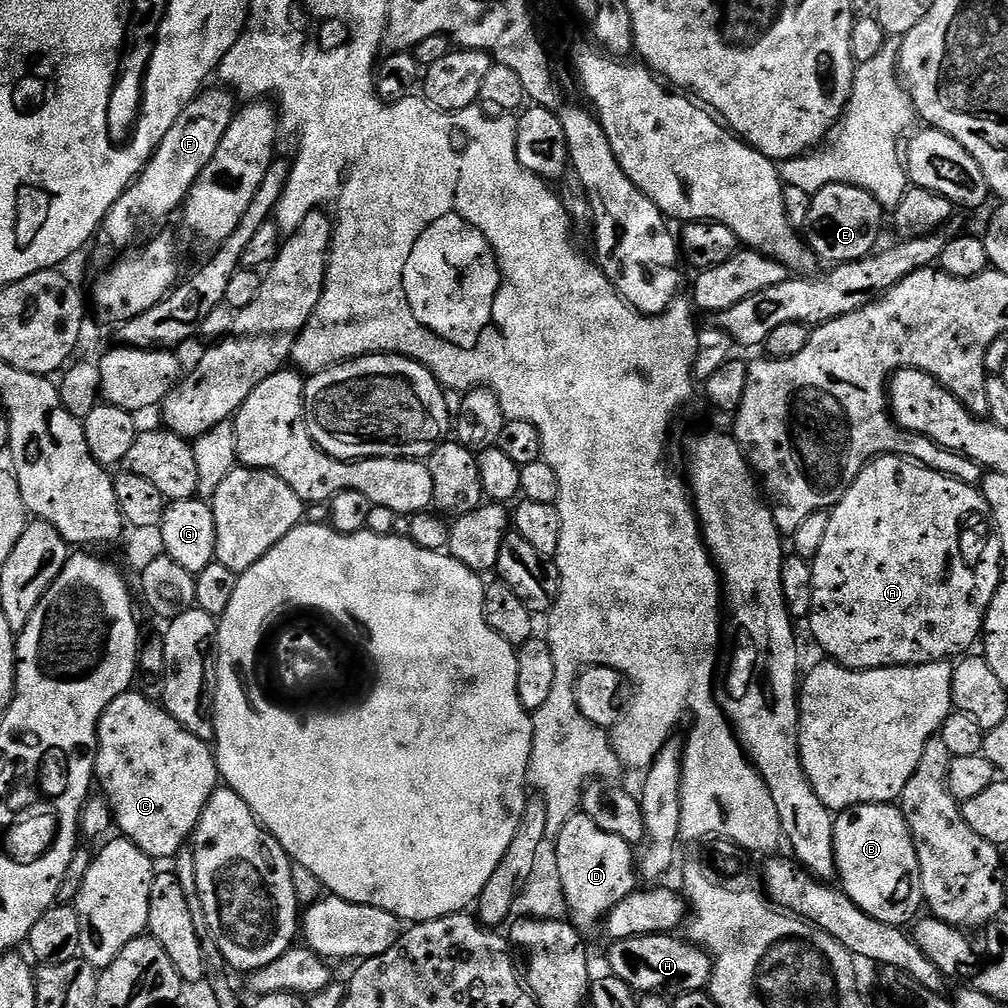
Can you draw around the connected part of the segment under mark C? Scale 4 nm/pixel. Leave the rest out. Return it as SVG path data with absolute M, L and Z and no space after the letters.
M138 690L123 692L118 698L114 698L114 702L110 702L110 706L106 706L106 710L100 719L100 725L96 727L96 737L98 738L98 746L96 747L95 779L98 781L98 788L104 791L101 792L103 799L108 801L108 807L112 810L115 827L117 829L120 827L119 835L125 840L134 842L138 846L138 850L142 850L147 856L152 857L153 861L171 861L178 855L181 848L185 847L193 839L198 822L202 818L202 810L206 810L206 802L210 802L210 798L215 794L218 785L221 783L213 745L209 741L190 734L190 730L183 728L164 707L151 701L150 698L144 697Z

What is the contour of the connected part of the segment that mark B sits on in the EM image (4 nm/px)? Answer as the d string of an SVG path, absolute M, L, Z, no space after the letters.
M895 803L859 804L839 813L835 822L834 854L839 887L870 918L897 926L911 925L921 915L920 908L922 912L925 907L924 891L914 838L899 807Z

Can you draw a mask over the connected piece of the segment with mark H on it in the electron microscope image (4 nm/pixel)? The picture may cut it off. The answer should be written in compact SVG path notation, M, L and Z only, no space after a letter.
M676 934L639 936L611 941L608 948L608 968L611 975L622 978L637 994L675 998L691 992L703 992L712 982L711 956L698 944Z

